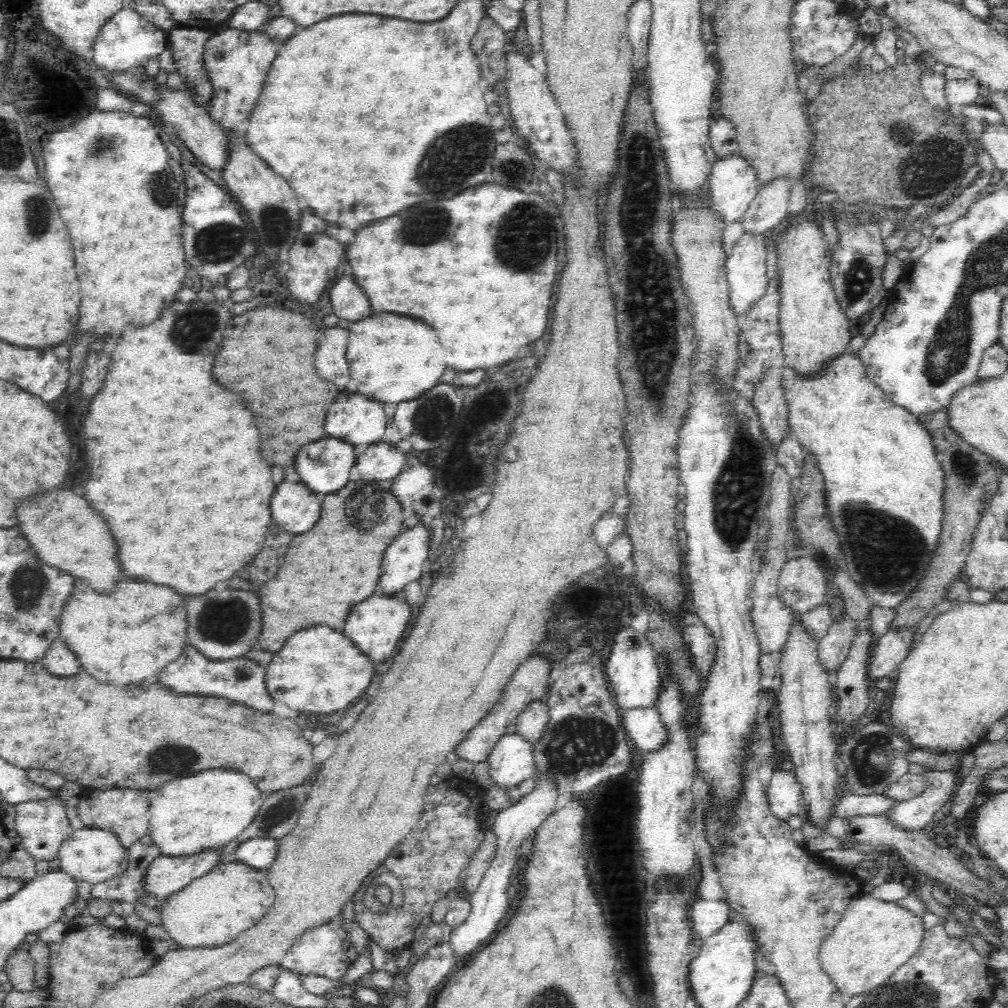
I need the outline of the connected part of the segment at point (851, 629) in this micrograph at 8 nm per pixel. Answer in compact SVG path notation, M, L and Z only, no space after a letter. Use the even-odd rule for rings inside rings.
M846 613L840 622L833 623L824 638L818 641L818 663L829 675L836 675L846 661L852 640L856 636L856 627Z

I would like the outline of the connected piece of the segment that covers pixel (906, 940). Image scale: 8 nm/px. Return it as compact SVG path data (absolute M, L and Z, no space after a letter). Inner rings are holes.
M861 894L848 905L842 920L830 936L824 938L819 963L841 993L856 996L877 989L906 964L922 946L924 920L895 903L882 902L870 894Z

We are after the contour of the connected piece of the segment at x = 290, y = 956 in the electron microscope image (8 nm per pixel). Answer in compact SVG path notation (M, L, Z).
M338 913L328 924L318 926L308 931L304 931L296 937L291 947L284 953L278 966L302 974L313 974L323 976L330 980L340 980L346 976L348 968L358 958L358 950L348 938L348 932L342 922L342 913Z

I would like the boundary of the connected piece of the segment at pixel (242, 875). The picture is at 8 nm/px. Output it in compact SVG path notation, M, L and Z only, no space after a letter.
M235 861L219 862L204 876L162 901L161 926L182 948L216 948L258 924L274 904L274 896L266 871Z

